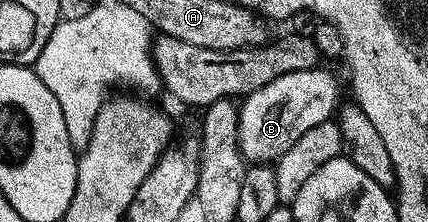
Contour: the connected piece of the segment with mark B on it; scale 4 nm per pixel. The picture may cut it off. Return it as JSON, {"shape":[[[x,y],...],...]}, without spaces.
{"shape":[[[325,69],[284,75],[245,98],[239,110],[239,150],[243,152],[244,161],[252,166],[278,162],[305,131],[313,131],[313,127],[321,127],[321,123],[332,120],[341,105],[339,81]]]}

